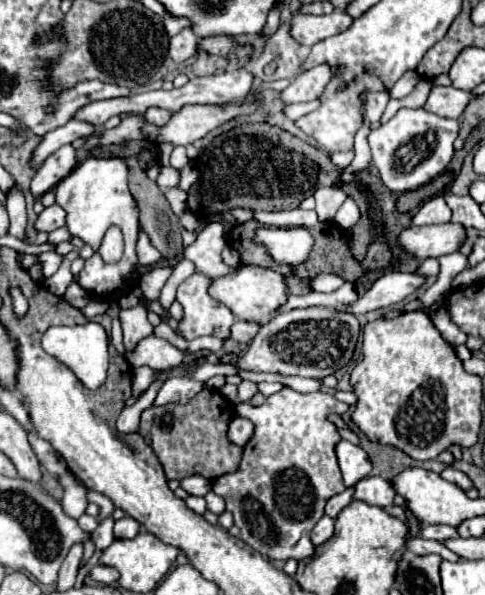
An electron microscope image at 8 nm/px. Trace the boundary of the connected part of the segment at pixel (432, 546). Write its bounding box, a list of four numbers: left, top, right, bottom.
[406,537,460,561]

